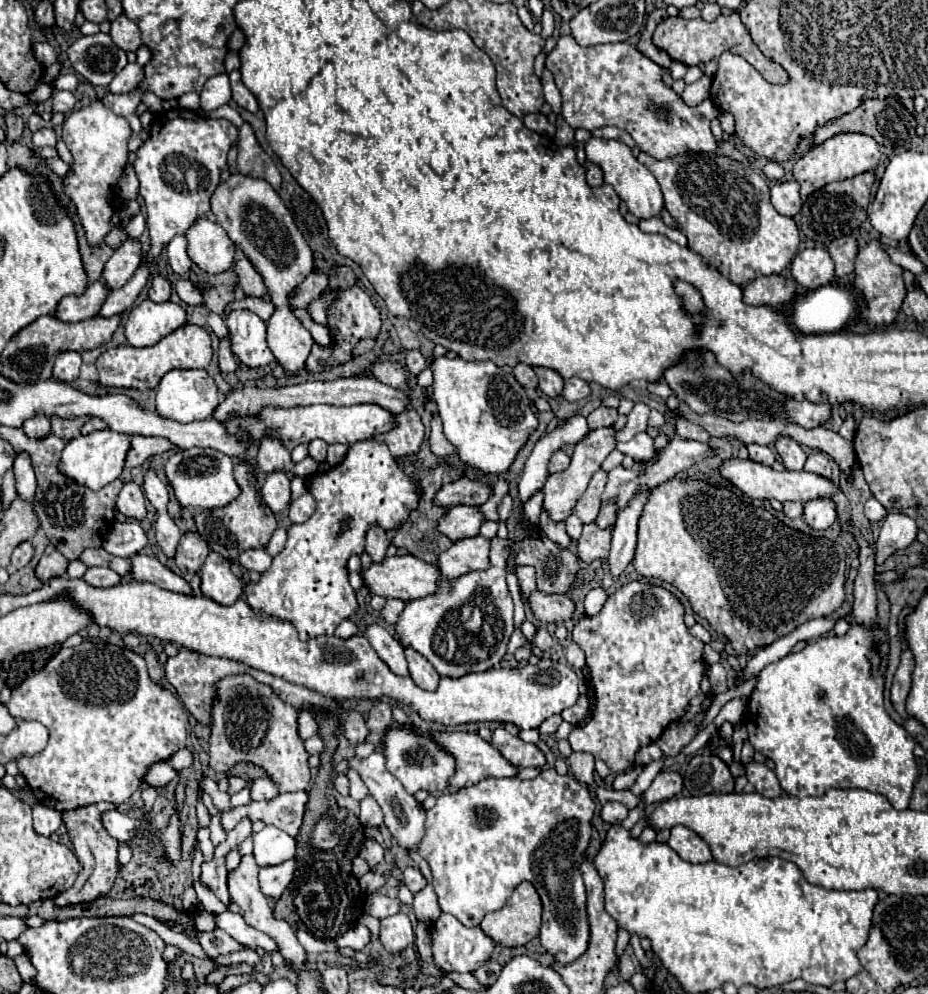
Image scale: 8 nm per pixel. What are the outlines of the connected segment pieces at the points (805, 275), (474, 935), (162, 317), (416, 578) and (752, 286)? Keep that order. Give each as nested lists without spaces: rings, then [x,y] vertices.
[[[806,248],[792,260],[792,278],[806,290],[830,284],[834,278],[834,262],[826,248]]]
[[[442,914],[432,930],[432,954],[434,962],[444,970],[444,972],[474,972],[478,966],[486,964],[494,952],[494,940],[486,936],[478,926],[468,928],[460,920],[456,920],[452,914]]]
[[[146,298],[142,304],[132,308],[132,312],[128,316],[128,322],[126,322],[126,338],[128,338],[128,344],[138,346],[138,348],[154,346],[164,336],[172,334],[174,330],[178,330],[184,324],[186,324],[186,312],[184,312],[184,308],[180,304],[174,304],[174,302],[150,302]]]
[[[406,554],[406,556],[392,556],[392,558],[386,556],[382,562],[372,562],[370,568],[360,570],[360,576],[372,596],[400,598],[400,600],[408,602],[408,600],[422,598],[426,594],[434,594],[436,582],[440,580],[440,570],[434,564],[426,564],[420,558]]]
[[[758,276],[752,282],[748,282],[742,290],[744,302],[750,306],[770,306],[778,308],[782,304],[788,304],[794,300],[796,282],[792,278],[784,276]]]

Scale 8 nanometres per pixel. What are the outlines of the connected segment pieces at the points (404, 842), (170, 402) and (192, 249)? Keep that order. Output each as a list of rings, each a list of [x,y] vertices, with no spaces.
[[[372,752],[368,758],[358,758],[358,756],[350,756],[348,758],[348,768],[356,770],[360,774],[360,778],[364,780],[364,784],[370,790],[370,796],[380,804],[382,812],[384,812],[384,824],[388,826],[390,834],[398,840],[398,844],[402,848],[418,848],[418,842],[424,836],[424,820],[426,820],[426,812],[422,808],[422,804],[416,802],[416,798],[412,794],[406,792],[406,788],[398,782],[398,778],[394,778],[388,770],[386,770],[386,758],[382,756],[382,752]]]
[[[170,370],[162,376],[156,390],[156,412],[162,418],[176,422],[196,422],[212,416],[216,406],[220,404],[220,394],[206,370]]]
[[[196,218],[184,236],[188,240],[188,256],[208,274],[224,272],[234,264],[236,246],[216,222]]]

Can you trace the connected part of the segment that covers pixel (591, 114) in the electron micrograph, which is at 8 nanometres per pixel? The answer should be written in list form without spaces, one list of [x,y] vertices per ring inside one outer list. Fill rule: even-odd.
[[[560,36],[556,48],[546,58],[546,68],[554,74],[554,82],[562,94],[562,116],[572,128],[586,128],[592,132],[602,126],[618,126],[620,130],[626,130],[634,138],[636,146],[642,152],[658,160],[672,158],[690,150],[716,152],[718,148],[710,132],[710,122],[720,113],[714,102],[708,98],[694,108],[686,106],[682,98],[662,82],[662,68],[656,62],[652,62],[648,56],[644,56],[638,48],[630,46],[628,42],[584,48],[576,44],[572,36]],[[576,90],[582,94],[582,104],[578,110],[574,110],[572,104],[572,96]]]

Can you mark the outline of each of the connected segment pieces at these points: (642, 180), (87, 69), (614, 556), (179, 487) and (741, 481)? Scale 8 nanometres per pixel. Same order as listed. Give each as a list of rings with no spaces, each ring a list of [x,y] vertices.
[[[590,138],[584,146],[586,150],[586,158],[594,164],[598,164],[602,170],[604,170],[604,182],[610,184],[616,194],[628,204],[628,210],[644,220],[644,218],[654,218],[654,216],[660,216],[660,212],[664,210],[664,196],[662,196],[662,190],[660,190],[660,184],[656,182],[656,178],[652,176],[652,172],[642,166],[632,150],[618,142],[618,140],[604,140],[604,138]]]
[[[104,32],[80,36],[66,54],[72,68],[94,86],[108,86],[110,80],[128,64],[126,52],[120,50]]]
[[[650,490],[638,492],[626,508],[618,512],[616,528],[612,532],[612,550],[608,556],[608,566],[612,576],[616,578],[622,574],[622,570],[632,562],[634,550],[636,550],[636,534],[638,534],[638,518],[646,506],[646,498],[650,496]]]
[[[190,448],[190,450],[180,450],[174,456],[170,456],[166,464],[166,476],[182,506],[220,508],[220,506],[230,504],[240,494],[240,488],[232,476],[232,468],[234,468],[232,458],[218,450]]]
[[[728,458],[720,464],[718,468],[720,476],[726,478],[730,484],[734,484],[738,490],[742,490],[748,498],[762,498],[762,500],[770,500],[776,498],[780,502],[792,500],[792,502],[808,502],[814,498],[826,498],[832,496],[834,492],[834,484],[818,474],[810,474],[806,470],[800,472],[792,472],[792,470],[782,470],[776,472],[770,466],[762,466],[758,462],[750,462],[748,460],[740,460],[740,458]]]

